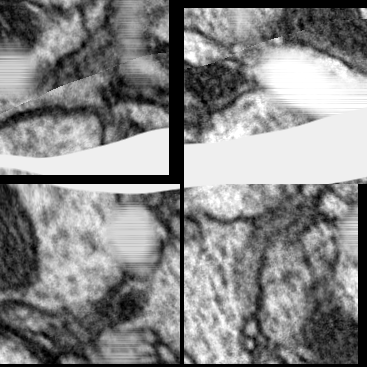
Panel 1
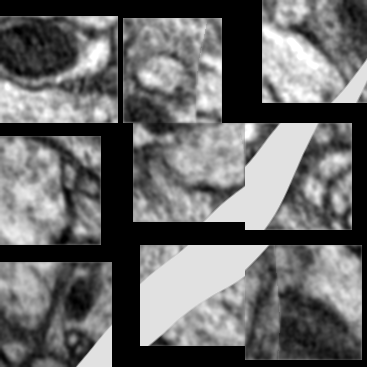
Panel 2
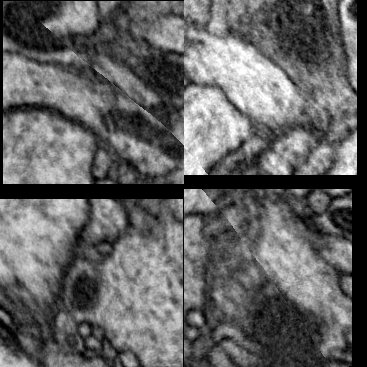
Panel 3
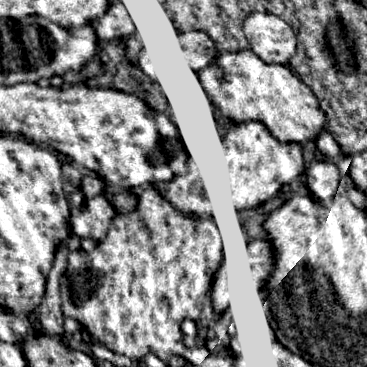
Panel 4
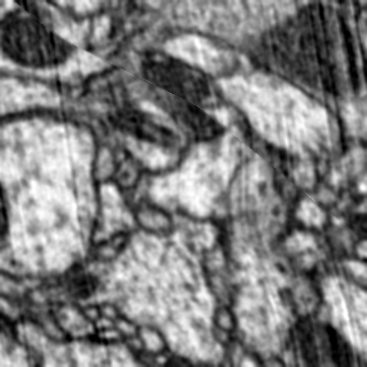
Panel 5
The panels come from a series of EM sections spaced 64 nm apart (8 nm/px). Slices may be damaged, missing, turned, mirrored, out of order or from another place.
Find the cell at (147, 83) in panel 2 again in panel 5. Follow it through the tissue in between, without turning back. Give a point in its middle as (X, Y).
(210, 56)

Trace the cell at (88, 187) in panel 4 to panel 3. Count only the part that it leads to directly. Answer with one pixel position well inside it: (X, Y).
(127, 177)

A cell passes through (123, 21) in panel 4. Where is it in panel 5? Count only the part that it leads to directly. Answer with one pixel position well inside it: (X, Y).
(102, 27)

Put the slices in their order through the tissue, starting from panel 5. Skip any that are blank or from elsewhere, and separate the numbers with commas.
5, 1, 3, 2, 4

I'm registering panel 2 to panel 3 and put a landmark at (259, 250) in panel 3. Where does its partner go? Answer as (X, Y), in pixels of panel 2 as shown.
(319, 284)

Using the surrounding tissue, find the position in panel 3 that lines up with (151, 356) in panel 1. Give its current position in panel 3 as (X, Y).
(96, 350)

